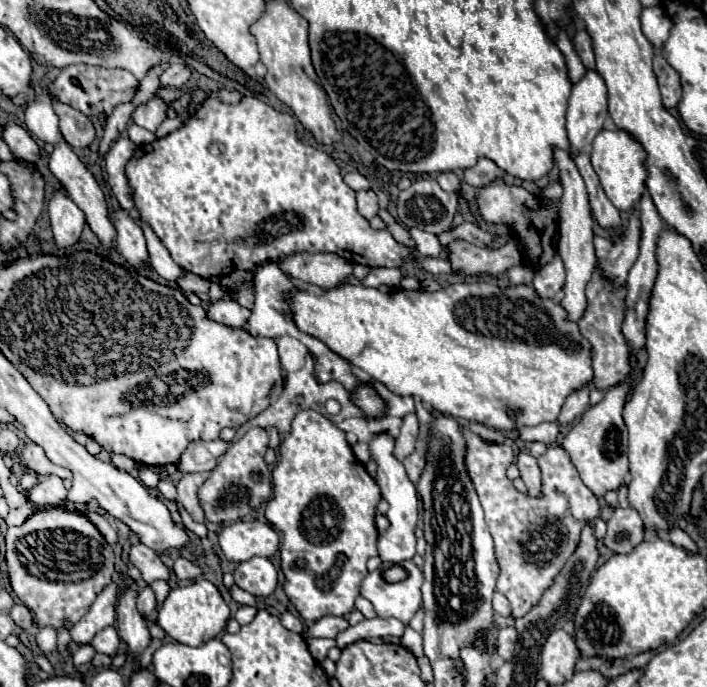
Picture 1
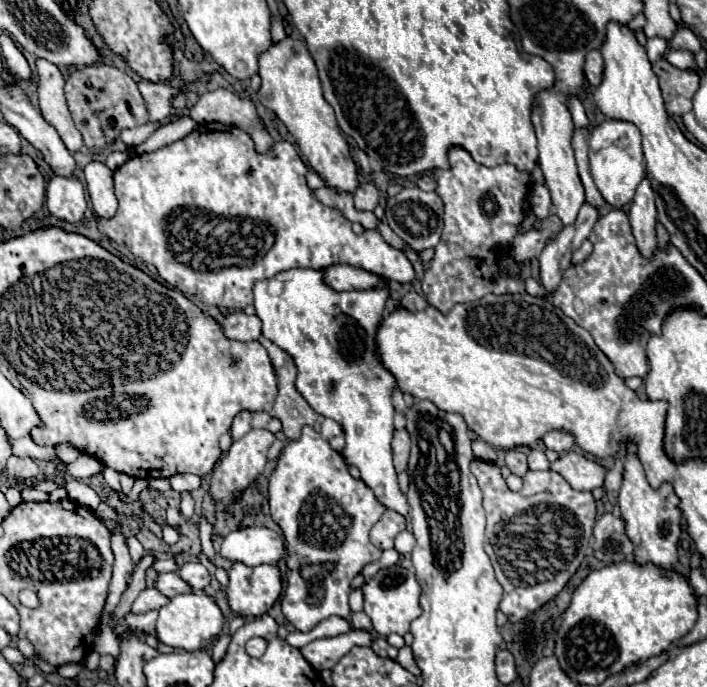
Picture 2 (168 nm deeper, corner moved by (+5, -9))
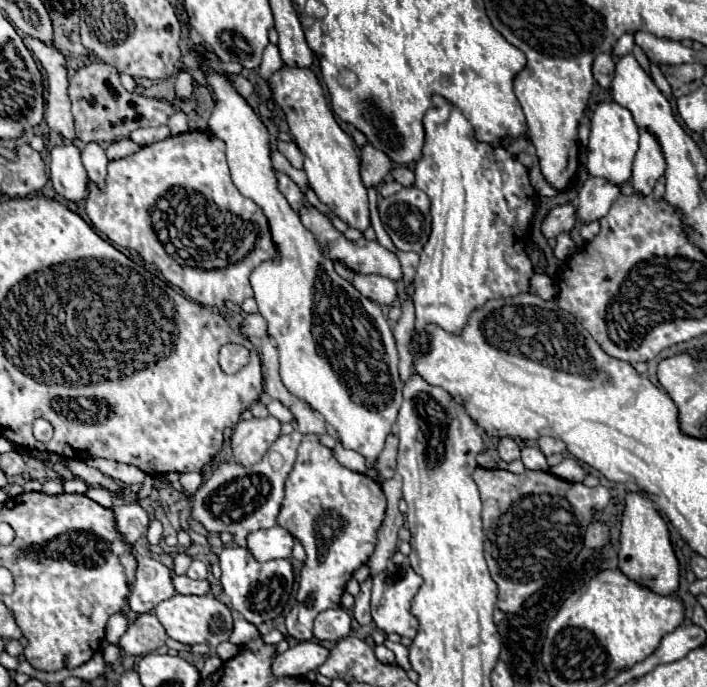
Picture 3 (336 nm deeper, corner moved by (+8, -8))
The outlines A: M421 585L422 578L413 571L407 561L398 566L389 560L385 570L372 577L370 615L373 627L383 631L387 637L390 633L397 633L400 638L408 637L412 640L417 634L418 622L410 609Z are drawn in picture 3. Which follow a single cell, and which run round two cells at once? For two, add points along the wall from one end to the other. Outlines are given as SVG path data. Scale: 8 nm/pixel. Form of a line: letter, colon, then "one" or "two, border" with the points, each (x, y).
A: one

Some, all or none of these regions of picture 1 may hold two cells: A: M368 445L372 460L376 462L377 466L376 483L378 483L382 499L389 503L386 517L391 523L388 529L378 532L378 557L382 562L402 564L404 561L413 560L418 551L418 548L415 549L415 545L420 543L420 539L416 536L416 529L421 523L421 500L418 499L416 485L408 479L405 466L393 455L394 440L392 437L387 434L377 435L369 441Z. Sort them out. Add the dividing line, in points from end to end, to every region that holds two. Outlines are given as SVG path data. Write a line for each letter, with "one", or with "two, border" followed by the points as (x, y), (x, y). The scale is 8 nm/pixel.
A: one

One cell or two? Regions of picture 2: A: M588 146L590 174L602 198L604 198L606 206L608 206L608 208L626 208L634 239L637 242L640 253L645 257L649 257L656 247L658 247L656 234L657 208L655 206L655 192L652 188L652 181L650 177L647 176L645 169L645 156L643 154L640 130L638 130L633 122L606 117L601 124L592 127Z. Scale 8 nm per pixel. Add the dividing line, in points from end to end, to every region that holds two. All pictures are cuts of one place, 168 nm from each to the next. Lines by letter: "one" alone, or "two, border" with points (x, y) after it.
A: two, border (646, 175), (637, 184), (632, 199), (626, 207)

